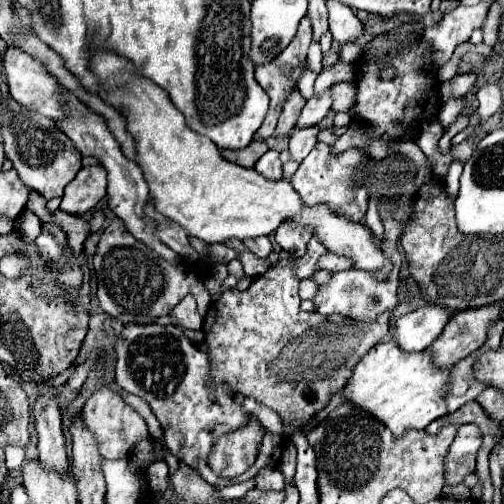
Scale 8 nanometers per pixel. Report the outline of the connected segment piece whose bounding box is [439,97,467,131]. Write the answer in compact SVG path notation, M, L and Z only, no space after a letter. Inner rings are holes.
M449 97L447 99L447 103L439 111L439 121L445 131L455 123L455 119L461 115L461 111L465 111L465 107L467 107L467 103L463 97Z

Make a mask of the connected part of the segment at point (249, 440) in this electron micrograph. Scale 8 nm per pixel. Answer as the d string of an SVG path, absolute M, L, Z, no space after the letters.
M251 415L245 427L223 435L209 453L209 467L219 477L239 477L247 471L259 453L259 445L263 439L261 421Z

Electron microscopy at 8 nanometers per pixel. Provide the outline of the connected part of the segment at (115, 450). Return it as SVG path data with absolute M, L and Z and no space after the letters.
M105 385L97 387L95 393L85 401L81 417L83 417L85 427L91 431L91 435L97 437L99 455L103 459L127 459L135 443L149 439L147 423L143 421L143 417L133 407L129 407L115 391L111 391Z

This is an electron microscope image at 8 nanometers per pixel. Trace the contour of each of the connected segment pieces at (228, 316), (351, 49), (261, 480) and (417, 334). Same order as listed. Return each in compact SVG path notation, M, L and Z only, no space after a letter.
M295 259L279 261L267 273L255 277L247 291L225 291L223 297L211 305L203 321L203 333L211 365L209 389L223 383L231 393L253 397L265 407L273 409L283 421L285 437L291 437L291 433L303 429L311 421L311 417L315 417L315 413L327 407L329 399L345 387L359 359L373 345L377 345L379 339L387 335L391 319L391 311L369 323L353 321L341 315L325 317L319 313L303 313L300 311L299 284L300 280L295 275Z
M354 43L342 44L340 58L344 62L349 63L352 61L351 63L355 63L355 61L357 61L359 56L361 58L362 54L363 54L363 50Z
M261 469L255 479L257 479L257 487L267 491L283 491L285 487L283 473L279 473L277 469Z
M421 307L395 321L393 341L407 353L425 351L443 331L449 313L443 307Z

